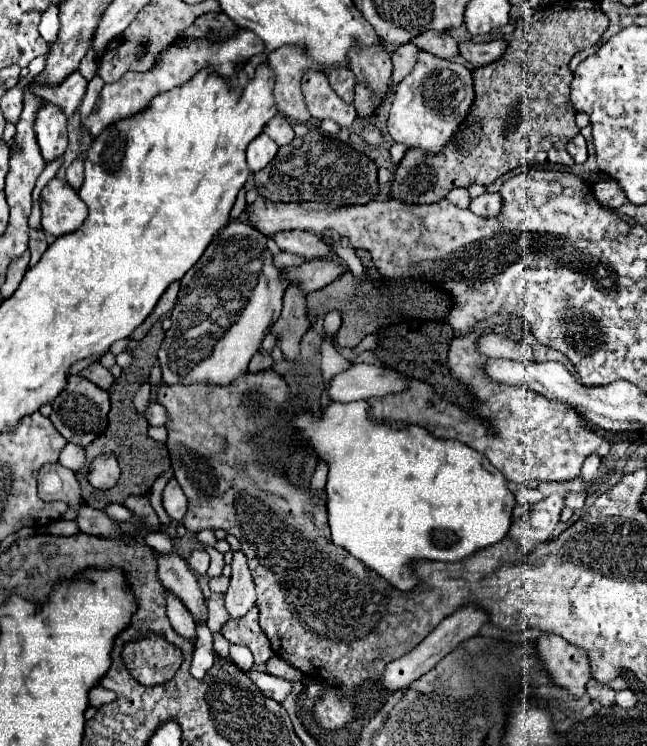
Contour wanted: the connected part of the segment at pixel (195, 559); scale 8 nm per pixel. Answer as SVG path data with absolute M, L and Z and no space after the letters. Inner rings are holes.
M192 551L190 559L188 559L188 565L190 565L190 567L196 571L196 573L204 575L204 573L208 571L210 557L208 557L208 553L206 553L206 551Z

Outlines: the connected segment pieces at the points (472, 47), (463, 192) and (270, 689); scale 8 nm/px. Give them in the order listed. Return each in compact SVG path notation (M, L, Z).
M492 39L488 43L472 43L472 41L462 41L460 43L460 55L470 61L474 67L488 65L490 61L496 61L502 57L506 49L506 41L502 39Z
M462 187L462 189L454 189L454 191L450 191L450 193L446 195L446 199L448 199L450 203L462 207L462 209L468 209L468 207L470 207L470 201L472 201L468 189L464 189L464 187Z
M254 669L246 671L246 675L266 697L270 697L278 703L282 703L286 699L286 695L290 693L290 681L286 681L286 679L278 679L270 673L260 673L260 671L254 671Z

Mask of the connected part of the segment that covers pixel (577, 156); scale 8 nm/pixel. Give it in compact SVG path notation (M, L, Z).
M582 133L572 137L572 141L568 143L568 153L572 155L572 159L576 163L584 163L586 161L586 139L582 137Z

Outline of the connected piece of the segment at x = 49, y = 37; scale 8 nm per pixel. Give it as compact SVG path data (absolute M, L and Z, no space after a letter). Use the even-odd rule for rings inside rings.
M48 7L46 15L42 15L40 21L40 35L44 37L44 41L54 41L54 37L58 37L58 29L60 29L60 21L58 21L58 9L56 7Z

